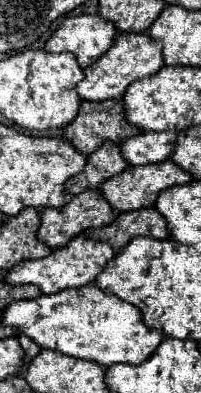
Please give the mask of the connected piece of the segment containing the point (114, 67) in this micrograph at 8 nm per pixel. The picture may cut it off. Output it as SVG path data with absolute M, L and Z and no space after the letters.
M118 32L116 40L114 40L114 46L102 58L98 58L98 62L94 62L92 66L88 66L84 70L86 76L76 86L76 90L78 90L80 98L90 100L90 102L102 102L102 100L108 100L108 98L120 98L132 82L156 74L162 66L164 66L162 46L158 42L154 42L148 34Z

